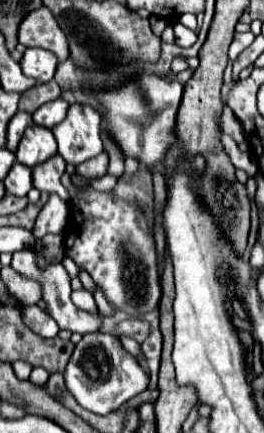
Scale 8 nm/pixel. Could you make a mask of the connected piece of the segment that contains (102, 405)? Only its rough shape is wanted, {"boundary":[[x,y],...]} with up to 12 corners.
{"boundary":[[86,334],[64,382],[94,414],[116,412],[148,374],[110,334]]}

